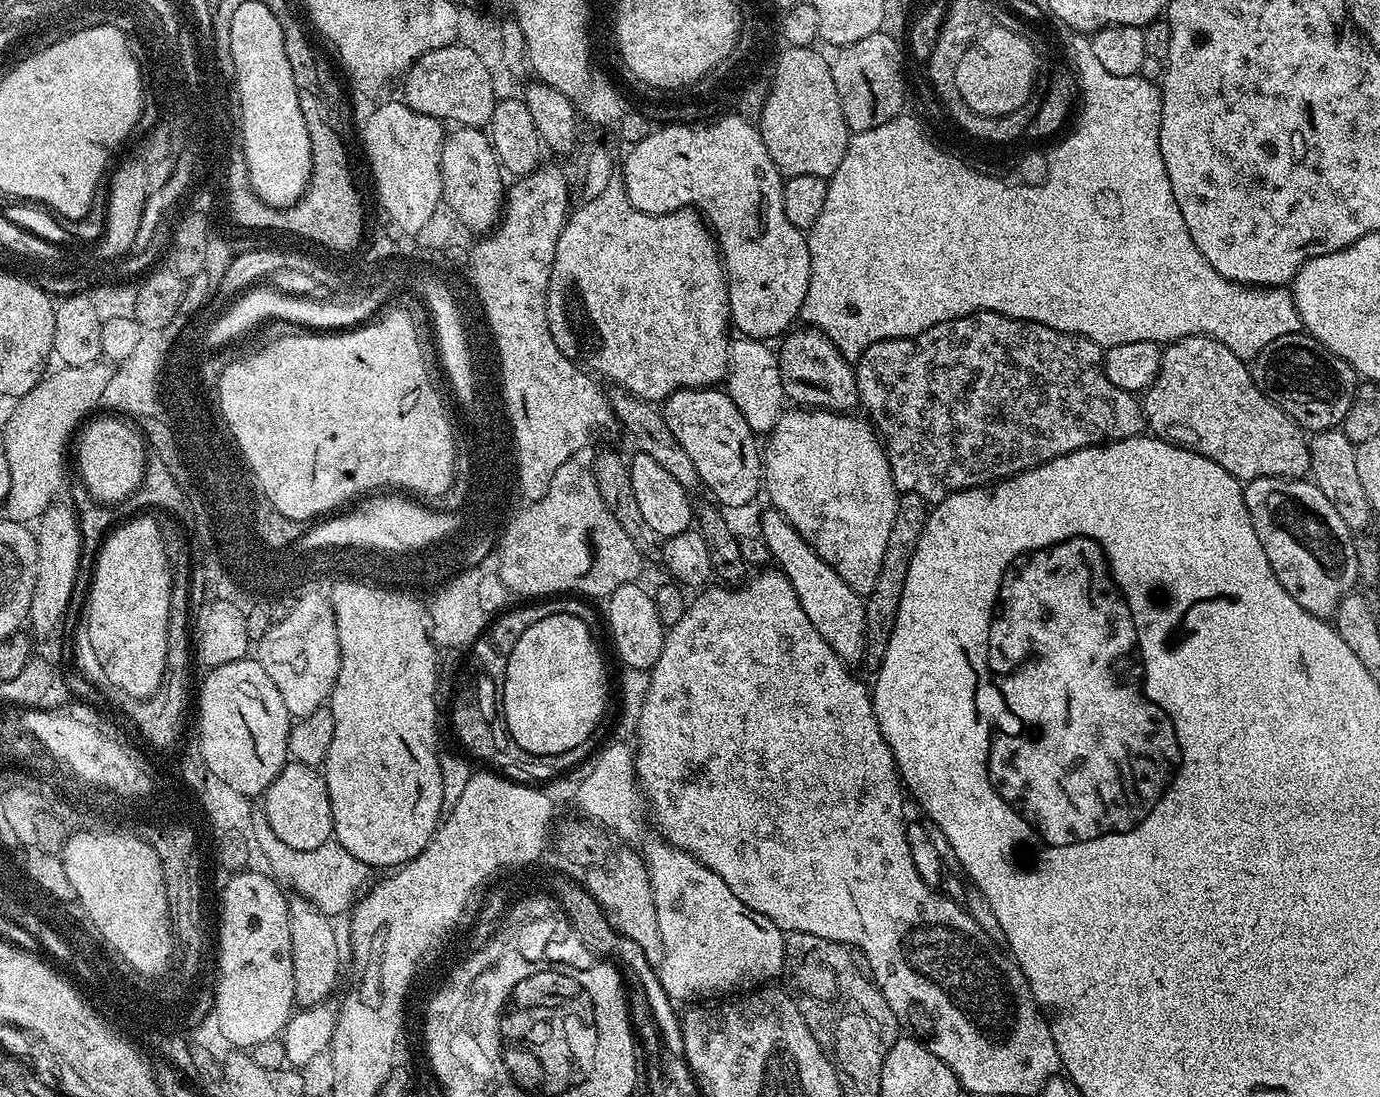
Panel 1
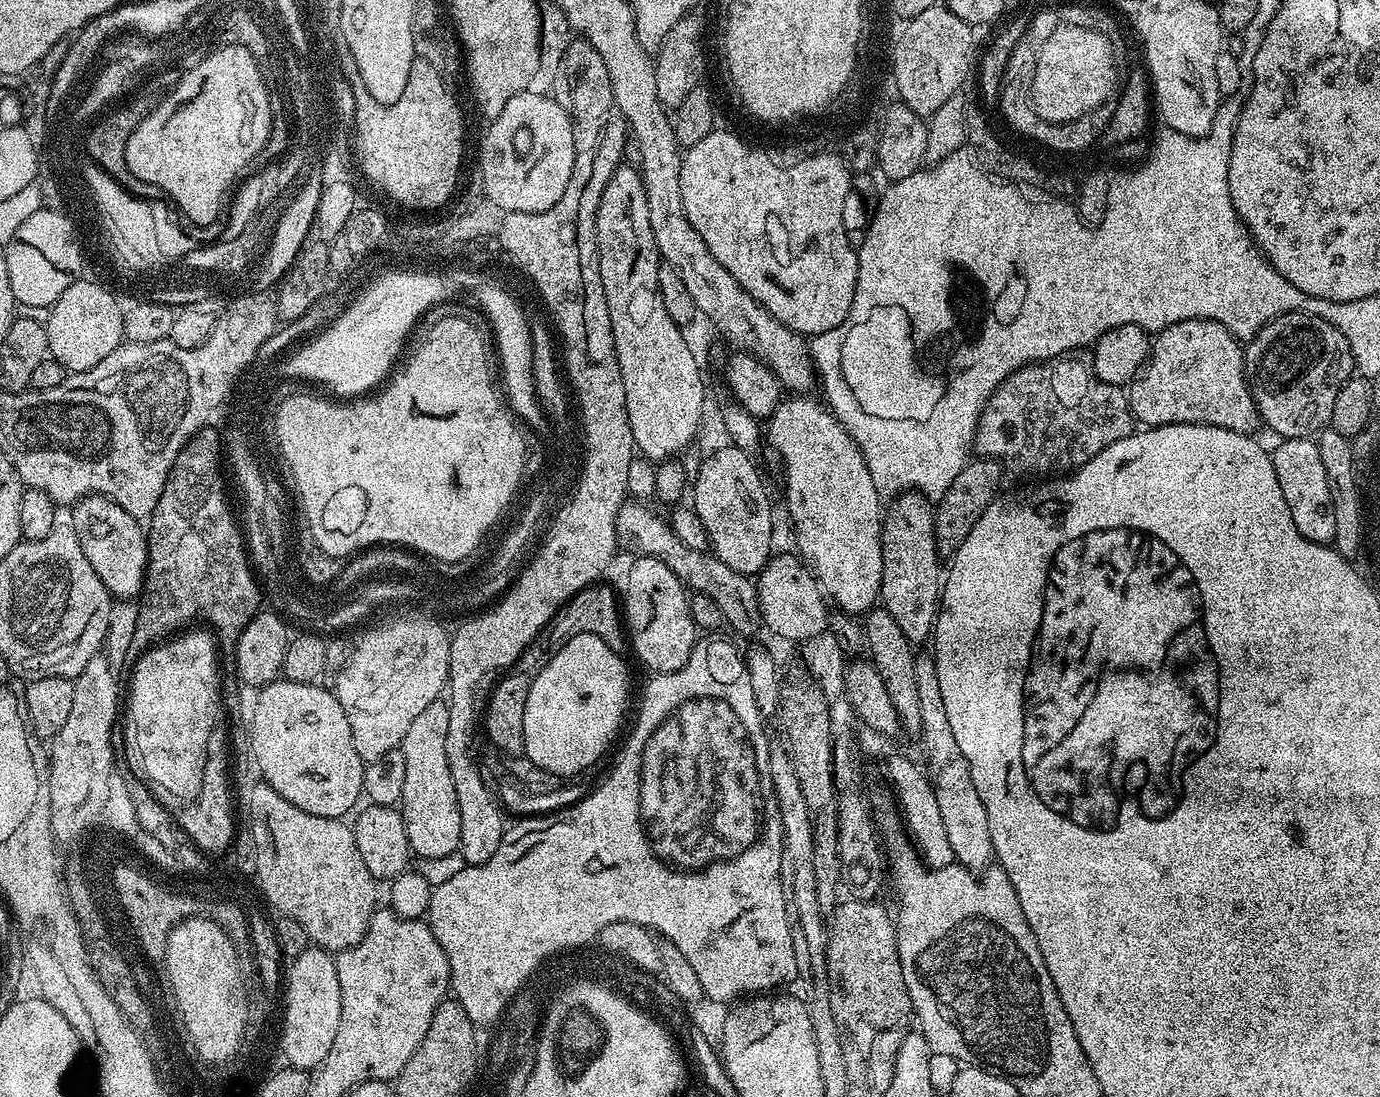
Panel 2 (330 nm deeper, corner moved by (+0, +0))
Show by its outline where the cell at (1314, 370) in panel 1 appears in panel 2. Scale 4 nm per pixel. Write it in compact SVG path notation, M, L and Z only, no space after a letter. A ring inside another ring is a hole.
M1291 312L1290 314L1286 314L1285 316L1279 316L1277 320L1270 321L1258 335L1253 336L1251 340L1247 341L1246 347L1243 349L1244 354L1244 376L1248 383L1248 388L1252 392L1252 398L1254 403L1256 404L1256 408L1259 412L1259 419L1269 424L1270 427L1273 428L1274 431L1277 432L1277 437L1280 438L1287 438L1290 440L1299 440L1301 438L1308 438L1311 437L1313 434L1319 433L1321 429L1325 427L1331 421L1332 418L1332 411L1334 410L1334 402L1338 398L1338 390L1342 390L1342 386L1347 380L1353 379L1354 376L1354 361L1352 359L1352 351L1350 350L1350 346L1346 342L1346 338L1342 338L1342 334L1339 330L1337 330L1334 326L1330 326L1330 322L1326 322L1322 318L1318 318L1317 316L1311 316L1308 312Z

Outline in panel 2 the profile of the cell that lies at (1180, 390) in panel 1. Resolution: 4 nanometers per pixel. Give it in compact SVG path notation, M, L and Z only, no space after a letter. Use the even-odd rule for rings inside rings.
M1213 320L1174 322L1155 333L1150 344L1148 363L1132 381L1128 400L1132 404L1132 415L1141 425L1149 428L1200 424L1252 434L1260 426L1259 412L1244 376L1243 347L1228 328Z

